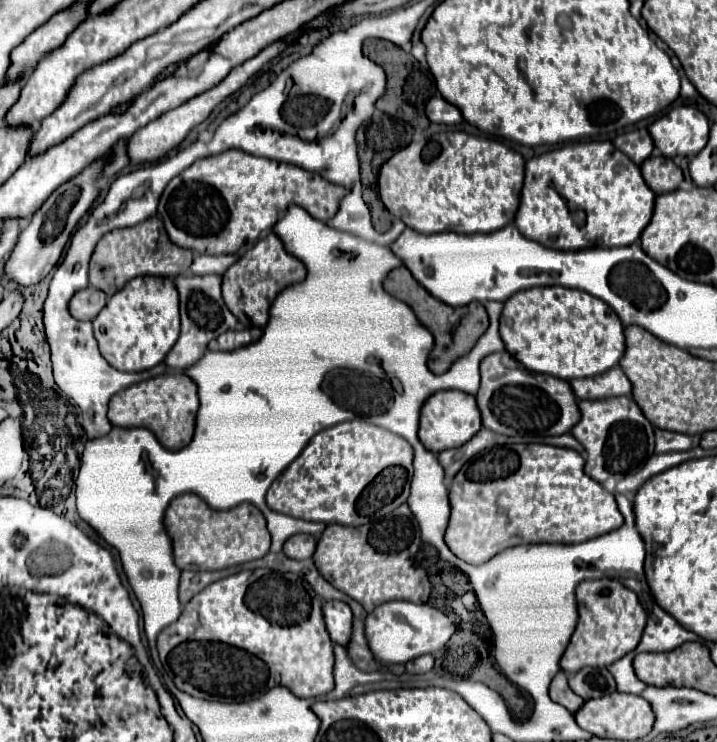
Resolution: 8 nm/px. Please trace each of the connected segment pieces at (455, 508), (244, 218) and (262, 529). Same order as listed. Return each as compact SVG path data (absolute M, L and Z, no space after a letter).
M519 443L503 446L512 449L520 457L520 469L506 477L486 483L476 483L460 471L450 485L452 515L446 529L446 545L450 551L466 563L486 563L500 551L528 543L582 543L586 539L610 533L622 527L624 517L616 507L616 499L598 481L592 481L584 473L584 459L574 449L539 443Z
M224 151L220 155L212 155L208 159L198 159L186 171L176 175L164 189L158 205L158 215L164 221L170 241L178 247L186 247L192 253L208 253L208 255L232 255L240 251L244 245L254 245L264 229L270 229L278 223L280 215L288 209L288 205L300 205L318 221L330 221L342 197L348 193L346 187L334 185L320 177L318 173L306 171L302 167L272 161L264 157L254 157L246 151Z
M184 493L170 503L164 523L172 537L174 561L182 571L218 571L230 565L256 561L270 551L266 519L252 503L242 503L228 511L216 511L208 507L204 499L192 493Z

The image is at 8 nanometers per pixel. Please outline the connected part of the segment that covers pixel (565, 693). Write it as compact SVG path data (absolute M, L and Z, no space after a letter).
M558 673L558 675L552 679L550 699L556 701L556 703L560 703L560 705L564 705L570 713L576 713L576 711L582 707L582 703L584 703L584 699L578 697L578 695L570 689L564 673Z

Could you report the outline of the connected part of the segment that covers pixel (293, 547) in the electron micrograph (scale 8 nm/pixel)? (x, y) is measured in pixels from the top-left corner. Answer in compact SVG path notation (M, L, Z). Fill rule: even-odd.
M292 535L286 543L284 543L284 553L290 557L290 559L310 559L316 551L316 545L318 541L312 537L312 535Z

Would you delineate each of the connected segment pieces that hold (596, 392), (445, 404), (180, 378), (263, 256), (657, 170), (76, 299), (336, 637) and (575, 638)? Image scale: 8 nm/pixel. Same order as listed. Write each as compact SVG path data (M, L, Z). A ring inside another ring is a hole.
M614 367L598 377L590 379L574 379L570 381L578 401L582 399L606 399L606 397L618 397L618 395L632 395L632 383L624 375L620 367Z
M438 391L422 407L418 435L428 451L440 453L444 449L454 449L468 443L480 429L482 419L474 395L468 395L464 391Z
M164 373L160 377L122 389L110 399L108 419L118 427L146 427L166 449L182 449L194 435L194 417L198 411L196 383L184 373Z
M268 233L224 273L222 296L228 309L234 315L238 315L237 318L243 318L243 315L246 315L250 319L251 326L264 327L268 323L268 311L270 311L270 305L276 299L276 295L284 287L298 283L304 277L306 277L304 263L284 249L282 241L280 241L280 237L276 237L276 233Z
M658 151L652 153L642 165L642 177L646 181L646 185L656 193L668 193L678 189L678 185L682 183L682 169L668 157L660 155Z
M86 287L74 293L74 297L70 299L70 313L80 321L92 321L102 311L106 301L108 301L106 293L94 287Z
M342 601L324 603L324 619L328 619L328 633L334 643L346 647L352 633L352 609Z
M616 579L582 581L576 587L576 601L580 619L560 659L562 671L576 673L584 667L608 667L636 649L646 625L646 611L634 591L630 591Z

